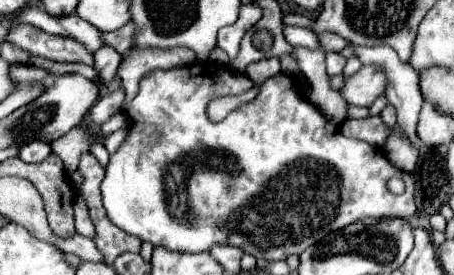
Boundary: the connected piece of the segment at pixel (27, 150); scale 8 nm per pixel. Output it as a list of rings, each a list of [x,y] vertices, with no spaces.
[[[35,139],[35,141],[29,141],[27,145],[23,145],[19,149],[17,157],[25,163],[41,163],[45,157],[49,157],[49,153],[51,153],[51,143]]]

